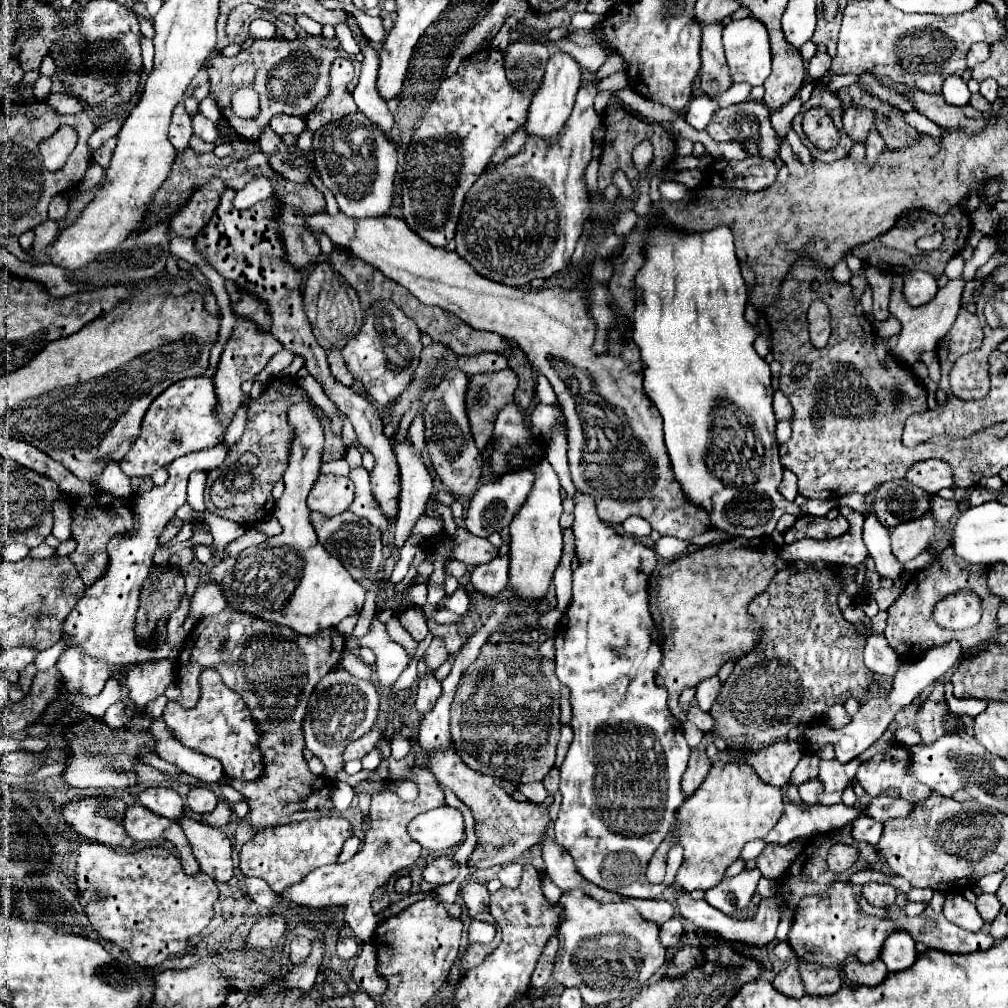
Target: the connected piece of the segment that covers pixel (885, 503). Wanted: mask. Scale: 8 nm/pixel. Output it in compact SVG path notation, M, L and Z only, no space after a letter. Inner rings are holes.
M906 479L886 481L876 489L870 511L886 527L896 527L928 513L928 493L910 485Z

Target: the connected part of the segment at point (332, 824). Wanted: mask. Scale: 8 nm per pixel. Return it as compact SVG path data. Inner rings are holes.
M320 817L306 821L292 821L288 825L276 825L272 829L258 831L240 851L240 871L248 877L264 879L274 893L282 893L288 887L300 883L310 871L320 865L336 863L344 841L352 835L352 827L344 817Z

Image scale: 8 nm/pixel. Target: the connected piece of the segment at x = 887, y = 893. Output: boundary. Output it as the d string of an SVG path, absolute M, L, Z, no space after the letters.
M866 883L862 885L862 895L866 897L866 901L874 907L892 907L896 903L898 897L898 889L890 887L890 885L880 885L880 883Z

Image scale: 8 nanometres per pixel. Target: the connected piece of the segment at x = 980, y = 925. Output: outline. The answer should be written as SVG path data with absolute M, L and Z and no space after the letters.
M950 893L946 897L944 917L950 923L954 923L954 925L958 925L958 927L962 927L966 931L982 931L984 929L984 919L976 911L976 907L958 893Z

